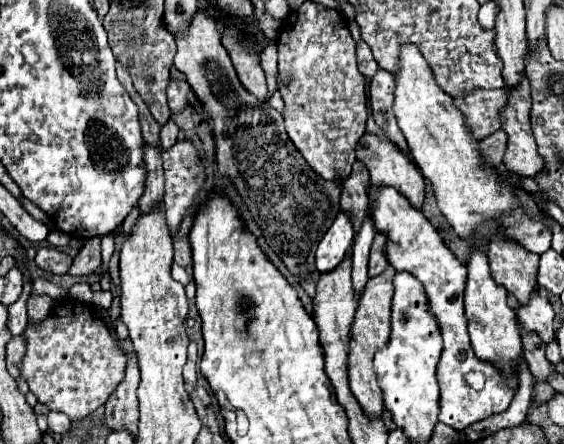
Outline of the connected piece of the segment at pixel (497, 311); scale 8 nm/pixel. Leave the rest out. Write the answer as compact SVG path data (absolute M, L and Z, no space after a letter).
M471 248L467 260L465 316L467 316L467 328L469 328L473 350L481 360L495 362L503 372L511 372L513 368L519 366L519 354L523 346L521 346L521 334L517 328L515 310L507 304L507 290L493 282L489 274L487 256L477 248Z

